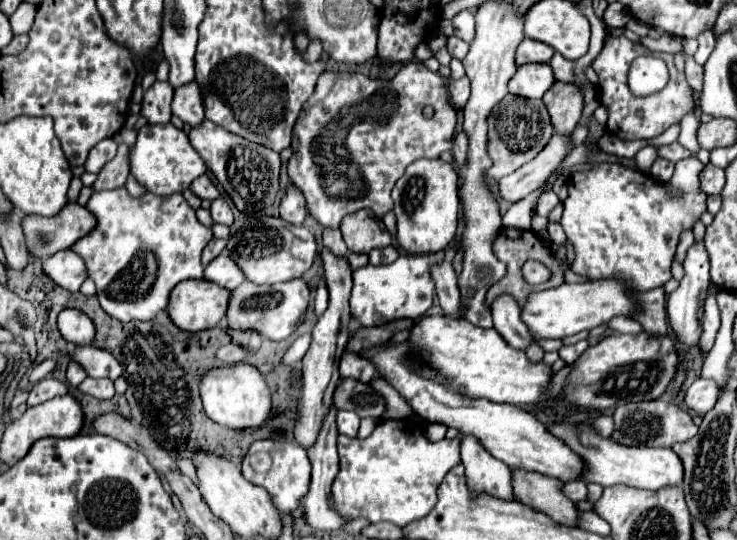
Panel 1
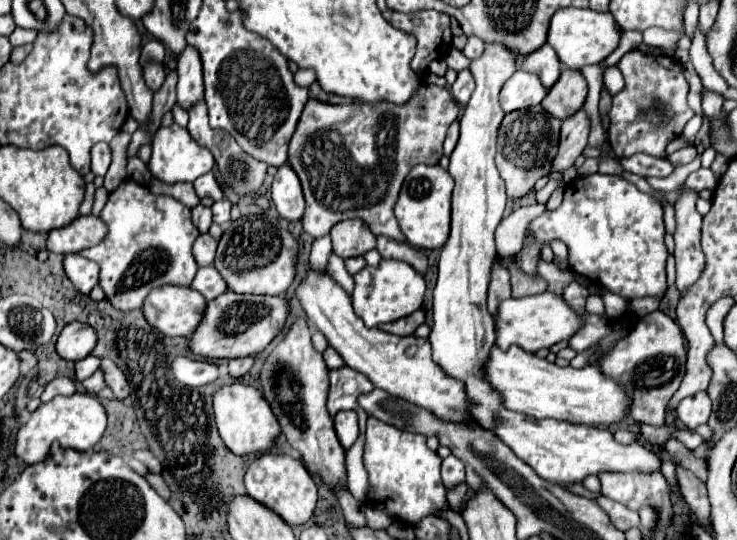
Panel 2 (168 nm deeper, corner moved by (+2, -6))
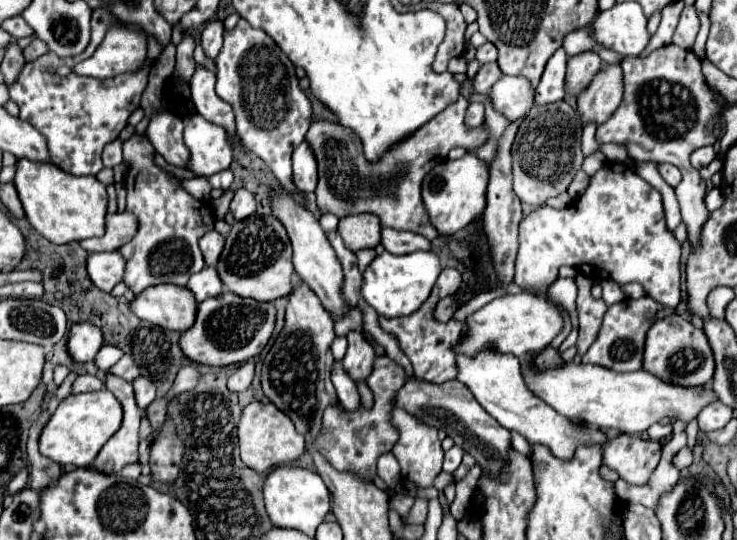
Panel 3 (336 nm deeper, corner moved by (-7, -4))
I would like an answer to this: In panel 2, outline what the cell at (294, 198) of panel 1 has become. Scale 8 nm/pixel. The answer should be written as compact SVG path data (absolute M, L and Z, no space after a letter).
M283 164L273 180L273 204L279 216L287 222L297 222L303 218L305 200L301 184L297 174L289 170L289 164Z

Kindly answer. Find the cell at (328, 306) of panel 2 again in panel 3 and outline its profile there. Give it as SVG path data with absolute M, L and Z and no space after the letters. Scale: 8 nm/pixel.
M274 186L268 188L270 190L270 208L272 214L284 224L294 256L294 270L296 274L318 294L318 298L322 300L322 304L326 306L326 310L330 310L330 314L334 314L334 318L346 316L348 308L346 302L342 298L342 266L334 254L334 248L330 246L324 230L318 224L318 218L306 210L302 204L298 204L290 194L282 194L278 190L274 190Z

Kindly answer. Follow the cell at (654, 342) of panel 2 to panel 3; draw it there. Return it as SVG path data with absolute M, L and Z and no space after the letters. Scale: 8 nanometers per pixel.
M672 316L668 320L658 320L650 330L646 338L646 354L644 354L644 370L652 372L654 376L662 378L664 382L674 382L680 386L702 386L708 384L714 376L714 354L708 344L708 338L702 328L694 328L690 320L676 320L678 316Z

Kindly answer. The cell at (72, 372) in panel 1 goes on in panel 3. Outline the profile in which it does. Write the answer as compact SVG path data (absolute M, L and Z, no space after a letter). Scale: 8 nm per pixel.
M104 344L102 348L100 348L100 352L98 352L98 356L96 356L96 366L100 368L100 370L108 370L108 368L112 368L120 358L124 356L124 352L122 350L118 350L116 346L112 346L112 344Z

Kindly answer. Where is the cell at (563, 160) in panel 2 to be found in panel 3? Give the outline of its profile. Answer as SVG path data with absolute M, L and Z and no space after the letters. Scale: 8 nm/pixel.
M606 64L598 70L586 90L578 96L578 112L582 114L584 124L594 120L602 124L622 100L622 66Z

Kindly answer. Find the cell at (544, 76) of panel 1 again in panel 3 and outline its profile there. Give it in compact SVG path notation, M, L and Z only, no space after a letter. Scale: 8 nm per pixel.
M502 76L492 86L488 98L494 110L510 120L526 116L534 106L534 90L530 90L530 82L518 76Z

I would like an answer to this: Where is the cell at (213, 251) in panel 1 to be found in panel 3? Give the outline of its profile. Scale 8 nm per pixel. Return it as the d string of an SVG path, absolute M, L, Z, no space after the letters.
M208 232L200 238L200 250L204 254L206 266L216 266L222 248L224 248L224 236L218 232Z

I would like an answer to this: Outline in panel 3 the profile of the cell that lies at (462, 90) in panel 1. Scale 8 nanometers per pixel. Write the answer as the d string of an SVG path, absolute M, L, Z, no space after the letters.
M496 62L484 64L484 66L478 70L476 78L472 80L474 90L476 90L476 92L480 92L480 94L488 94L488 92L490 92L490 88L492 88L492 84L494 84L500 76L502 76L502 70L500 70L500 66L498 66Z

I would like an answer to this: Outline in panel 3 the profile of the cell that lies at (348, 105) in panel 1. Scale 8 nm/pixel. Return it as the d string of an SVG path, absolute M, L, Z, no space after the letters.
M464 96L458 98L458 102L450 104L442 114L438 114L434 120L428 122L428 126L422 126L418 134L412 134L382 162L382 166L370 166L366 158L362 158L362 144L350 130L342 130L336 122L312 122L306 138L312 142L314 154L318 158L318 188L316 188L316 202L320 212L332 212L338 218L358 212L374 212L382 226L390 226L396 230L410 230L416 234L422 234L428 240L434 240L438 236L436 228L430 222L430 216L422 204L422 180L426 172L436 162L446 160L448 152L456 146L462 146L466 150L476 150L486 142L488 130L484 126L478 128L466 128L464 126L464 108L468 108L468 100Z

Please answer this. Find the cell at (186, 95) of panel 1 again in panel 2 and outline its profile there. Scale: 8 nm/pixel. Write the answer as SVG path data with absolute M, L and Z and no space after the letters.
M185 48L181 60L177 64L177 106L189 110L197 102L203 100L203 74L201 74L201 60L197 60L197 52L193 48Z

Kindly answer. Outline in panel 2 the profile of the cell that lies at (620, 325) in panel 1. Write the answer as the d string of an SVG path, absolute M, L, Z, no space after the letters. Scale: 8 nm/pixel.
M589 288L591 290L591 294L601 294L601 298L603 298L603 302L605 302L605 312L607 312L607 316L611 318L611 320L615 320L615 318L619 318L621 314L625 314L625 308L627 308L627 302L621 298L621 296L617 296L617 294L613 294L613 292L609 292L609 290L603 290L603 288Z

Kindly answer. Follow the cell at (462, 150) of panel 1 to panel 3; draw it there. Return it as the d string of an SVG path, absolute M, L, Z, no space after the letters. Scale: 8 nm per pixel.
M472 102L468 106L468 114L466 114L466 124L476 128L484 122L484 104L482 102Z

